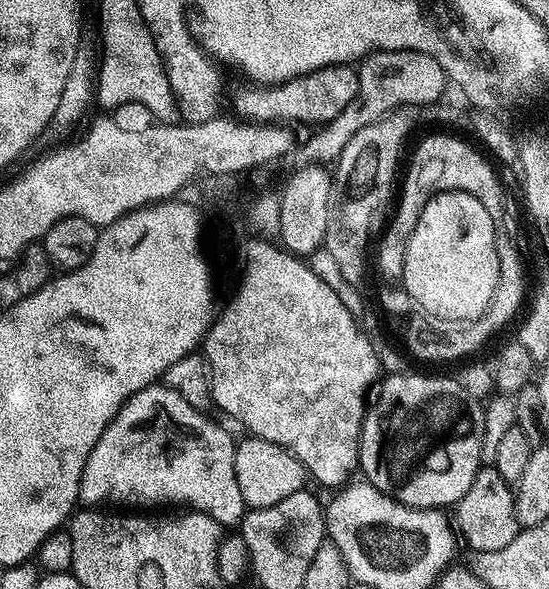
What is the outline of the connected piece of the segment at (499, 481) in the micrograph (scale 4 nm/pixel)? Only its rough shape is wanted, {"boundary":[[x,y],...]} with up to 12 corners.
{"boundary":[[478,470],[456,504],[471,552],[499,551],[520,528],[512,483]]}

